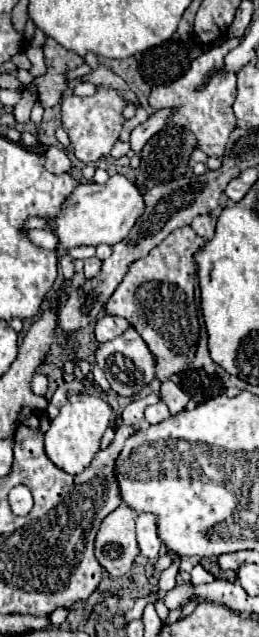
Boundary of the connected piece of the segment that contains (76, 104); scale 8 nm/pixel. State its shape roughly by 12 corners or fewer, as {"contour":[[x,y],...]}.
{"contour":[[99,86],[89,98],[65,96],[63,128],[75,156],[109,156],[127,104]]}

